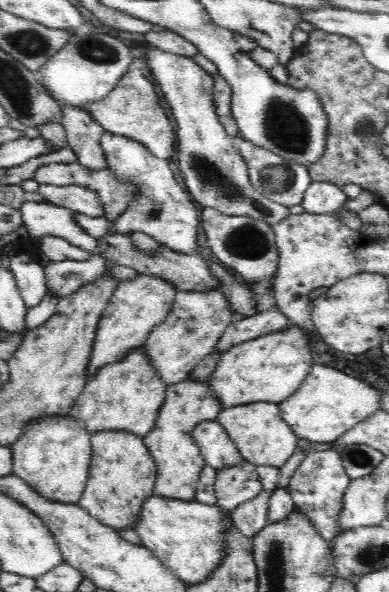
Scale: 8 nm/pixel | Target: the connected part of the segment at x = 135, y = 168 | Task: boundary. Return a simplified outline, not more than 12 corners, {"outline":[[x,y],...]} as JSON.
{"outline":[[104,131],[114,177],[140,194],[115,221],[75,213],[97,239],[143,232],[198,253],[198,212],[169,162]]}

